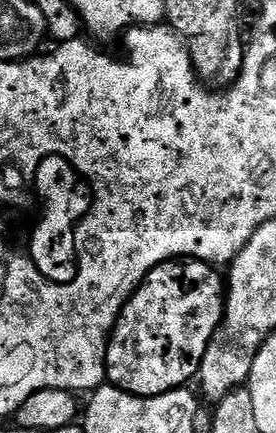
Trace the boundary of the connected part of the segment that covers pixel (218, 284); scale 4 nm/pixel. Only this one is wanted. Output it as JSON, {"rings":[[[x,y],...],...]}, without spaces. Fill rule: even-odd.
{"rings":[[[201,256],[159,264],[130,298],[127,314],[133,317],[133,327],[129,330],[133,359],[129,362],[129,374],[137,385],[134,387],[150,394],[162,394],[164,390],[188,387],[192,383],[189,381],[202,373],[209,345],[214,345],[227,307],[226,279],[221,279],[212,264]]]}

